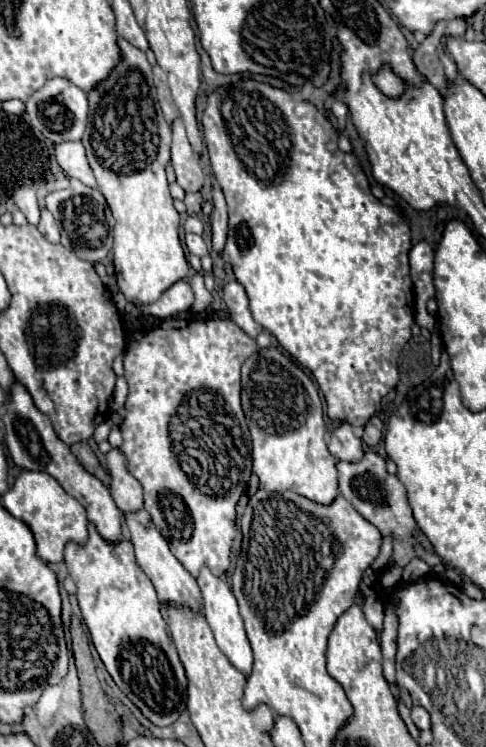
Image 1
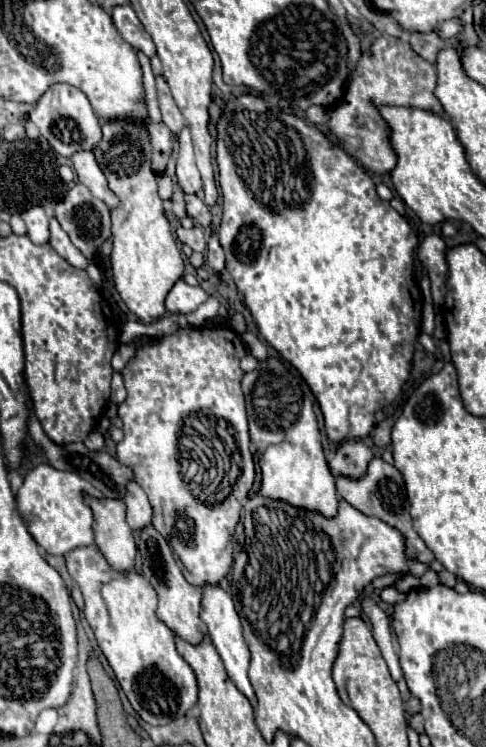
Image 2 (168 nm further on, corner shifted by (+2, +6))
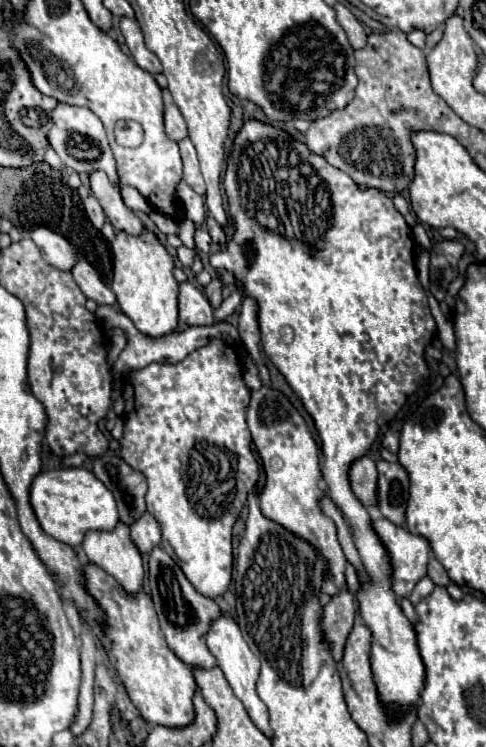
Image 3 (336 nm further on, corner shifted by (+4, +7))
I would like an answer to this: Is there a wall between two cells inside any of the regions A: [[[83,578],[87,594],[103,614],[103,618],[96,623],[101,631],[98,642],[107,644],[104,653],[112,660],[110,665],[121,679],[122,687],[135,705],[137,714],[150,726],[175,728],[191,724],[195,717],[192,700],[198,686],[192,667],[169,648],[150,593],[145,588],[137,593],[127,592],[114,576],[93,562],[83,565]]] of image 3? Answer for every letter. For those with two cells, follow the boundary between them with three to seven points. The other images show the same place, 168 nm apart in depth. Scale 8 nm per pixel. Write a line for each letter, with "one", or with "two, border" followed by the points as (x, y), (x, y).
A: one

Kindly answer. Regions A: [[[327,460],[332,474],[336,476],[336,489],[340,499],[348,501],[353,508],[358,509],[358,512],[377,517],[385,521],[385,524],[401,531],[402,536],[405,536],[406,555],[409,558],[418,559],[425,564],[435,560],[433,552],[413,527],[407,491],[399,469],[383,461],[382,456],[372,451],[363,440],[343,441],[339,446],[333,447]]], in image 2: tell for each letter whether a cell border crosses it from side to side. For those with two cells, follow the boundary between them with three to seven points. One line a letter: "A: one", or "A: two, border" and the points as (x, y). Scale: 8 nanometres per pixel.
A: two, border (376, 454), (368, 463), (363, 476), (335, 475)

